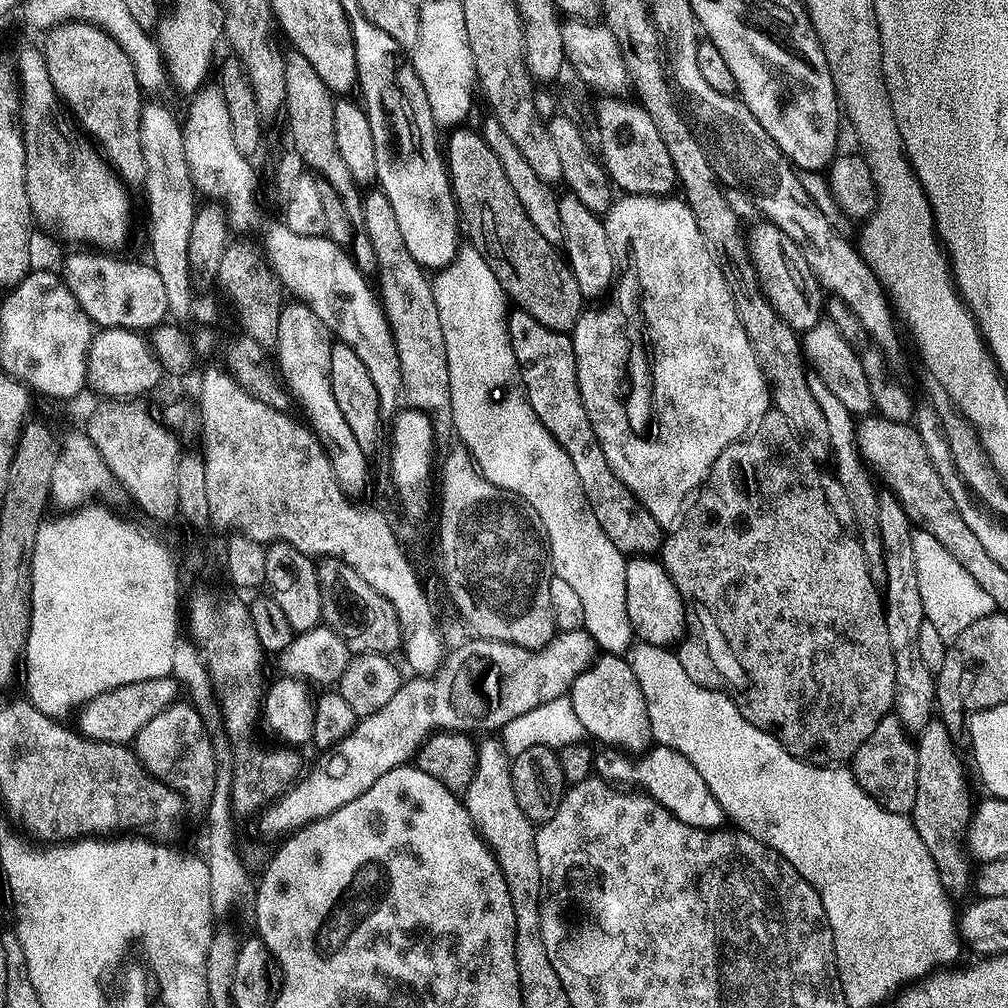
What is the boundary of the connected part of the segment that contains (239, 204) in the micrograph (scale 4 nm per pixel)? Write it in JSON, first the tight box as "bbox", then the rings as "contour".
{"bbox":[183,86,256,232],"contour":[[[205,86],[191,97],[192,105],[188,108],[188,117],[183,117],[184,149],[186,166],[192,175],[192,183],[209,201],[219,202],[228,214],[228,223],[233,229],[248,232],[256,220],[256,172],[252,169],[253,161],[243,156],[234,146],[234,135],[230,126],[230,114],[226,111],[226,98],[215,87]]]}

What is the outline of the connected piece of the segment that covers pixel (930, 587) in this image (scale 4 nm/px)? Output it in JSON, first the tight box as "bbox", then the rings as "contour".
{"bbox":[912,530,997,638],"contour":[[[916,530],[912,534],[914,566],[918,570],[918,590],[922,590],[924,619],[934,624],[938,633],[945,638],[955,638],[959,632],[966,630],[978,618],[986,618],[997,611],[994,598],[970,578],[969,572],[962,567],[962,562],[934,538],[934,534]]]}

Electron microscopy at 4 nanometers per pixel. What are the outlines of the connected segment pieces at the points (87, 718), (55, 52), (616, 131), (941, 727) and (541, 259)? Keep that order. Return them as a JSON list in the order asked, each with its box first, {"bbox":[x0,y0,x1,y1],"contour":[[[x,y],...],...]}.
[{"bbox":[79,676,178,745],"contour":[[[171,676],[153,680],[135,680],[132,684],[112,688],[96,696],[79,709],[79,731],[89,740],[101,740],[111,744],[131,745],[144,726],[156,715],[177,703],[178,685]]]},{"bbox":[42,22,144,182],"contour":[[[69,22],[67,24],[58,24],[55,28],[47,29],[46,35],[48,36],[42,43],[42,51],[44,54],[44,61],[46,62],[46,70],[50,74],[50,82],[54,82],[54,88],[58,95],[60,95],[61,101],[64,101],[71,110],[71,113],[75,116],[75,119],[79,122],[79,125],[102,147],[103,153],[107,156],[113,168],[125,181],[131,182],[131,180],[139,181],[144,174],[144,159],[142,158],[142,142],[140,141],[140,112],[142,107],[142,89],[138,78],[136,77],[136,71],[134,66],[130,62],[130,58],[126,58],[126,50],[122,50],[122,46],[116,39],[110,34],[106,34],[98,26],[89,24],[87,22]]]},{"bbox":[594,94,678,196],"contour":[[[604,94],[599,98],[601,100],[597,99],[594,104],[600,135],[598,156],[609,181],[628,194],[661,196],[671,193],[672,187],[675,189],[678,184],[674,162],[670,162],[662,134],[658,134],[654,122],[650,122],[650,114],[646,114],[639,103],[620,100],[624,98],[616,94]]]},{"bbox":[910,718,974,894],"contour":[[[934,718],[915,737],[916,757],[918,758],[918,794],[910,813],[912,825],[918,830],[934,866],[938,866],[938,878],[944,891],[949,894],[969,891],[970,868],[969,857],[962,843],[967,831],[968,821],[974,811],[974,799],[968,793],[968,780],[964,777],[964,764],[960,761],[958,745],[950,738],[944,721]]]},{"bbox":[446,127,586,333],"contour":[[[453,127],[447,133],[446,163],[459,219],[463,225],[465,222],[468,226],[467,239],[480,251],[482,258],[486,258],[490,270],[494,270],[498,282],[504,288],[504,295],[519,311],[530,314],[550,330],[571,333],[581,312],[585,311],[586,298],[582,290],[578,290],[578,282],[568,266],[567,259],[558,251],[557,245],[542,238],[540,231],[534,227],[534,222],[530,222],[530,214],[522,210],[522,202],[518,202],[518,197],[510,187],[506,170],[502,170],[502,162],[498,162],[498,154],[490,150],[490,146],[477,129],[475,132],[474,129],[466,127]]]}]

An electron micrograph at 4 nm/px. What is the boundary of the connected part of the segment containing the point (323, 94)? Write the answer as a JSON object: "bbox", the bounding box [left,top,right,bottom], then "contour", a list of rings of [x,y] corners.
{"bbox":[283,50,362,222],"contour":[[[295,50],[283,53],[286,74],[286,98],[284,112],[288,116],[288,132],[292,135],[291,151],[302,158],[305,169],[325,180],[336,191],[340,200],[344,199],[344,208],[354,222],[360,220],[360,202],[362,192],[358,185],[350,178],[350,170],[346,162],[342,162],[342,154],[338,154],[338,142],[334,142],[334,94],[318,78],[314,66],[302,58],[302,54]]]}

